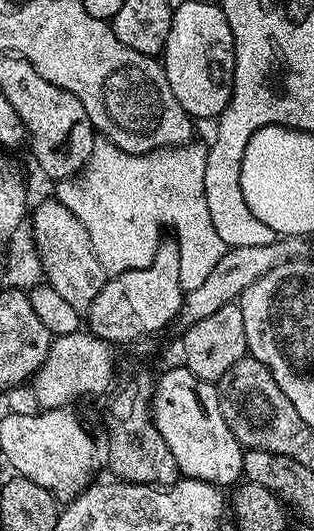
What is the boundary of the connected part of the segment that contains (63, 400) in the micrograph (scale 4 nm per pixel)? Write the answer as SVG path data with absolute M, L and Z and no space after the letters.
M89 332L55 337L50 344L50 355L32 379L37 405L44 410L60 410L73 407L73 402L81 398L105 395L116 378L116 361L110 350L113 350L111 343Z

